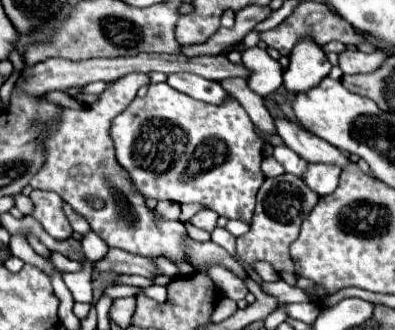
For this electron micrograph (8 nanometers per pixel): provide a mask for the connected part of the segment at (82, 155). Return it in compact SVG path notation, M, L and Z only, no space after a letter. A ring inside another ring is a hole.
M129 74L109 82L99 98L87 108L63 108L57 120L45 124L45 130L39 130L41 148L45 150L47 160L29 184L39 190L57 192L91 224L91 230L99 234L111 248L121 248L139 256L167 256L171 260L185 262L181 246L181 236L185 234L183 224L163 220L153 208L145 204L145 198L137 192L137 188L133 188L129 174L117 162L113 140L109 136L113 118L121 114L125 106L129 106L143 84L149 84L145 74ZM93 196L105 202L103 208L91 206L89 198Z

